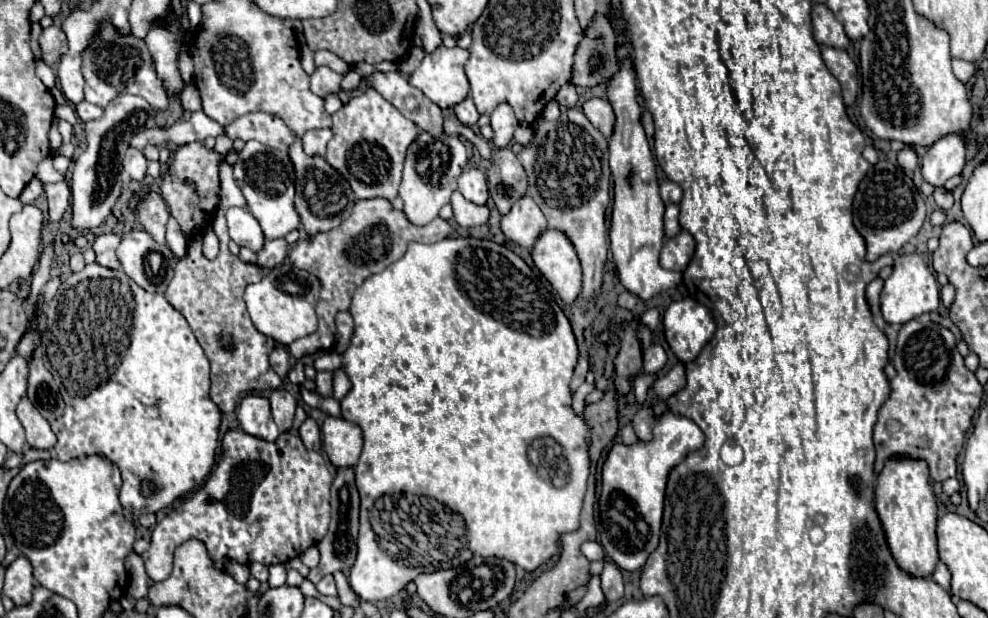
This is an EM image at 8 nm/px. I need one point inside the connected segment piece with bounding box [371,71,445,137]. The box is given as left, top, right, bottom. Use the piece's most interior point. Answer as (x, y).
(411, 102)

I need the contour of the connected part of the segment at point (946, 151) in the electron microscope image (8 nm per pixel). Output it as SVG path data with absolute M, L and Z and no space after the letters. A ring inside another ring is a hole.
M961 135L941 137L921 157L923 179L935 187L943 187L949 177L961 173L965 165L965 153L967 145Z

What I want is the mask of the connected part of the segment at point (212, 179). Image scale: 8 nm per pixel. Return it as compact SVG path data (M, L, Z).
M193 141L177 147L167 171L161 181L161 195L169 205L171 215L181 225L181 231L187 239L199 237L207 225L213 221L217 203L219 203L219 167L225 161L225 155L215 149L207 149L203 141Z

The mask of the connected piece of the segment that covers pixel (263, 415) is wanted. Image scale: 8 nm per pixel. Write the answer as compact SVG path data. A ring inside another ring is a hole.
M247 395L237 409L237 419L245 433L255 435L259 439L275 441L279 435L277 425L271 421L269 401L261 395Z

